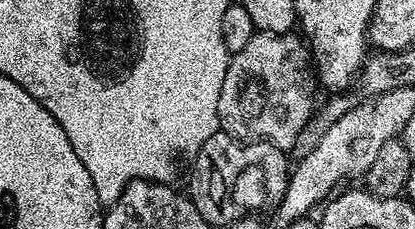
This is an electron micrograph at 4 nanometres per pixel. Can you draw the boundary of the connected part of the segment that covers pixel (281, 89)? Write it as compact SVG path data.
M258 32L252 42L248 42L248 46L244 46L244 50L233 53L230 58L230 65L224 74L224 86L220 86L220 102L218 103L218 126L226 135L234 137L236 140L243 142L265 142L275 144L277 148L283 150L293 149L294 142L298 135L304 130L304 126L309 122L311 116L316 111L316 99L314 100L314 84L316 88L316 72L312 67L312 57L310 49L297 35L294 34L279 34L276 32Z

